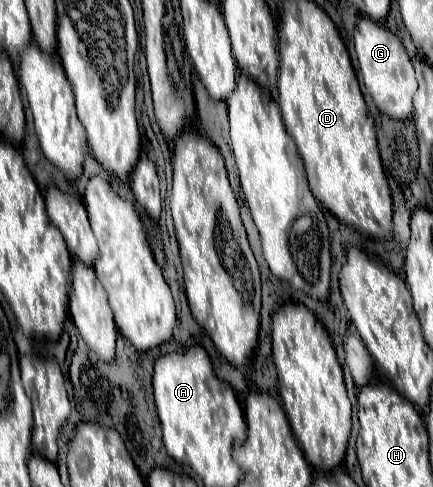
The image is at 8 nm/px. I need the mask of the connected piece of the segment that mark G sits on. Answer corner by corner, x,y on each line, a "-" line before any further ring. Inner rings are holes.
365,16
357,20
353,40
355,40
355,50
357,50
365,88
369,96
375,100
377,108
395,120
407,120
413,112
413,94
417,88
417,80
415,80
413,64
401,40
387,26

